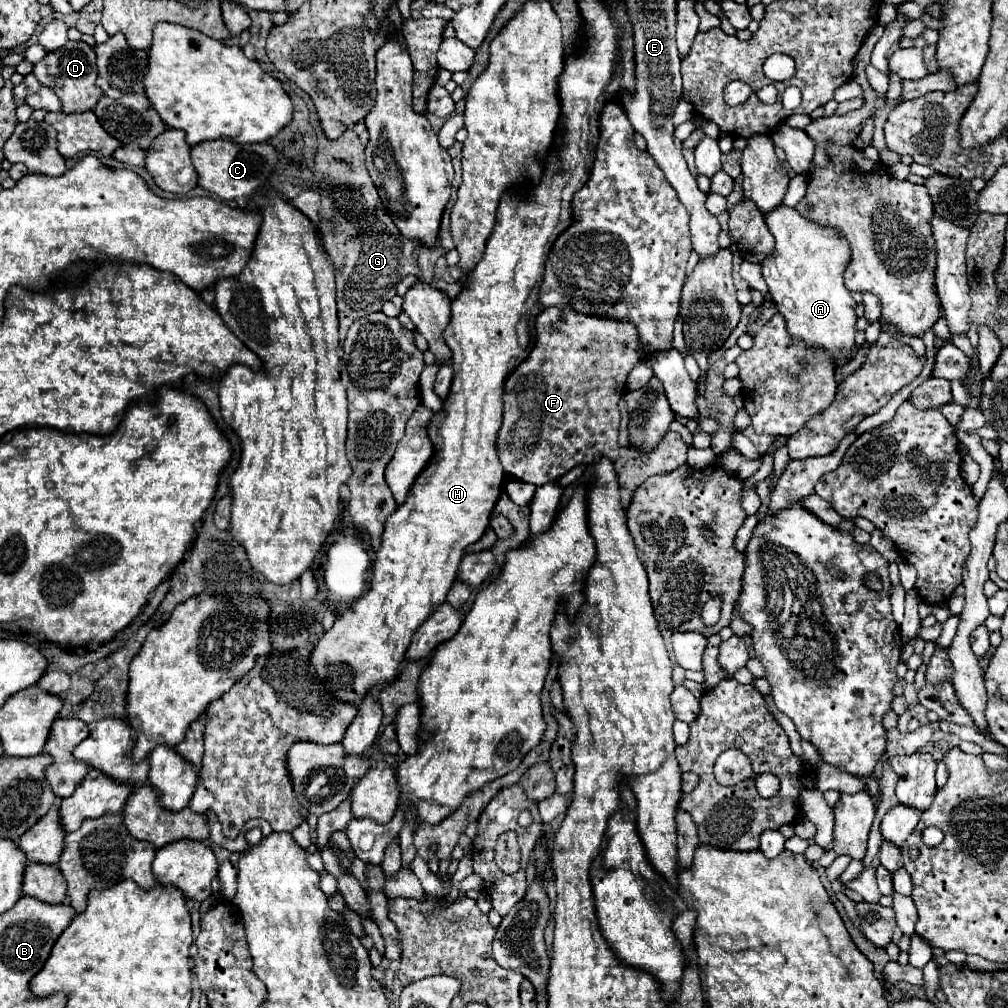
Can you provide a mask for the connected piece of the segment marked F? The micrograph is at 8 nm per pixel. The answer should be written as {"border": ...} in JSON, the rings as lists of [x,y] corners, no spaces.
{"border":[[[550,308],[540,312],[536,318],[536,340],[532,352],[504,382],[504,414],[496,440],[496,452],[504,472],[522,482],[542,486],[558,480],[574,466],[596,462],[600,456],[616,460],[620,454],[618,400],[626,390],[628,372],[642,360],[636,350],[638,334],[628,322],[586,316],[568,308]]]}

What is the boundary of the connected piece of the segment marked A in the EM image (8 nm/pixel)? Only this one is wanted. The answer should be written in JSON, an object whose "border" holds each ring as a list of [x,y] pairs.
{"border":[[[778,206],[770,214],[764,216],[766,224],[776,238],[776,250],[772,256],[768,256],[762,264],[764,280],[770,288],[770,296],[778,306],[778,312],[786,318],[786,330],[792,338],[802,340],[804,344],[812,346],[814,350],[824,350],[830,356],[830,362],[834,368],[838,368],[838,360],[842,356],[848,356],[856,350],[856,302],[850,296],[848,288],[844,286],[844,268],[850,260],[850,248],[848,242],[836,234],[836,230],[820,228],[818,224],[802,218],[794,208]]]}

